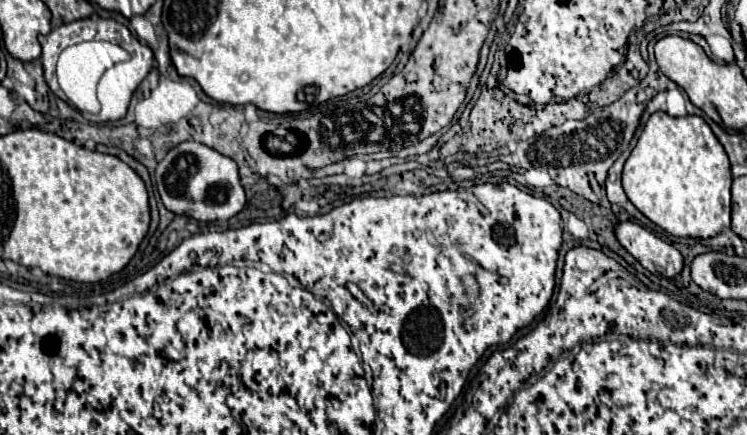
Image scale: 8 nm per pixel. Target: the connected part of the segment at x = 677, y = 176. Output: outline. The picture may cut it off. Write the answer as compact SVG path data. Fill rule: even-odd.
M654 112L632 154L628 156L622 170L622 186L628 200L656 226L672 236L680 238L712 238L731 224L731 185L730 162L724 148L712 134L710 126L700 116L672 118L666 112Z

